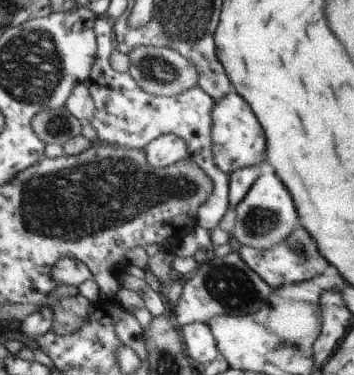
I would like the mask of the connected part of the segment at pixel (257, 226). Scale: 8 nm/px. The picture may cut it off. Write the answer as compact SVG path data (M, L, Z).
M258 175L248 188L246 195L235 207L235 220L230 232L234 245L245 245L257 250L267 250L279 244L296 227L296 211L292 199L276 175Z

